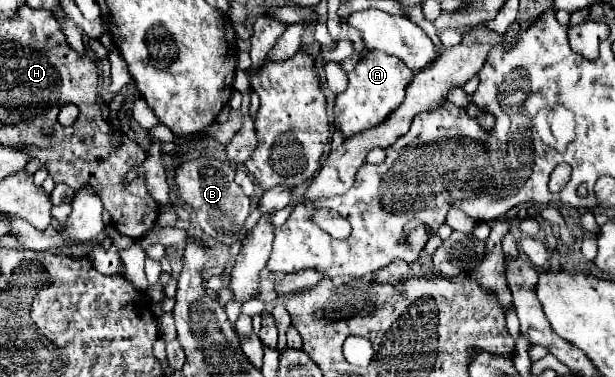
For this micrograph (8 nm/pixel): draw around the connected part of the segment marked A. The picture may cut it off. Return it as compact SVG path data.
M371 50L357 66L349 72L349 86L345 92L335 96L335 130L345 138L363 132L367 128L377 126L385 120L405 98L405 88L411 82L411 70L407 70L405 62L395 56L383 54L379 50Z

